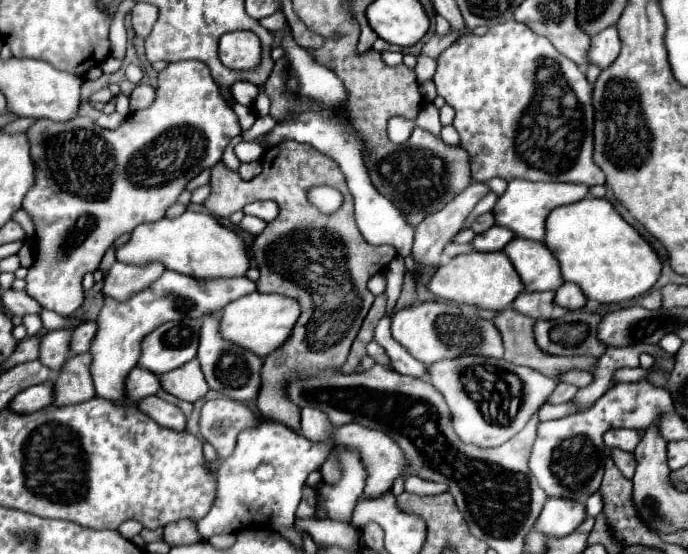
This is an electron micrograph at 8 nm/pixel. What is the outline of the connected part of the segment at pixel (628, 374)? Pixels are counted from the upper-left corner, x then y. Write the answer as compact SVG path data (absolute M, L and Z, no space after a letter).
M636 367L636 369L620 369L616 371L614 375L614 381L640 381L640 379L646 379L650 377L650 369L642 369L642 367Z

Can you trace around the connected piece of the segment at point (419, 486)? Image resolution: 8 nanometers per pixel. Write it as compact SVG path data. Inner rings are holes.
M412 475L412 477L406 477L404 489L408 493L416 493L416 495L438 495L438 493L448 491L448 485L436 483L436 481L424 481L424 479Z

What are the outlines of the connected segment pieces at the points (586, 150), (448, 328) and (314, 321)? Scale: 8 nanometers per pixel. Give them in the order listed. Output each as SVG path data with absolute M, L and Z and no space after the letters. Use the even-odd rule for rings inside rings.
M518 21L494 25L486 35L474 37L464 35L452 43L438 57L438 69L434 75L438 95L446 99L456 111L454 129L460 135L460 147L470 155L472 179L488 183L494 177L512 181L566 181L604 185L606 175L594 163L594 107L592 107L592 85L586 75L564 57L554 45L536 35L530 27Z
M424 301L408 305L392 315L392 337L418 361L436 363L440 359L454 359L464 353L502 357L504 347L500 333L492 321L486 321L472 313L470 305L446 303L446 301Z
M290 141L268 149L262 155L262 163L264 171L250 181L244 181L238 171L228 169L224 163L216 163L210 169L212 191L204 205L214 217L230 217L244 205L264 199L274 199L280 207L280 215L252 241L252 257L260 271L256 287L260 293L294 295L300 301L302 313L292 339L264 359L262 389L256 405L268 421L282 423L300 433L300 409L288 399L288 383L298 377L320 375L326 369L340 371L374 301L366 283L374 273L388 267L396 249L368 245L360 231L356 231L352 195L348 195L346 179L332 157L316 151L308 143ZM316 185L334 187L344 195L344 203L336 213L322 215L308 201L308 191Z

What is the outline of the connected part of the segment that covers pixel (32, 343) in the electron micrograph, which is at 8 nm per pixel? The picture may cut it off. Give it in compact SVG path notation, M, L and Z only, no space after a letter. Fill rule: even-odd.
M34 335L34 337L26 337L18 343L16 351L6 359L6 363L2 363L4 369L10 369L18 363L26 363L26 361L32 361L32 359L38 359L38 353L40 353L40 335Z

